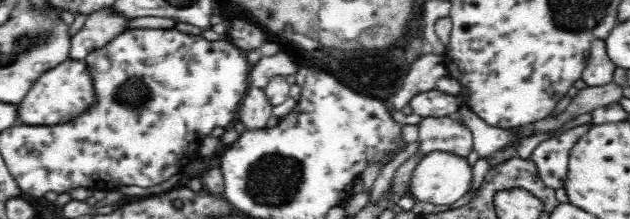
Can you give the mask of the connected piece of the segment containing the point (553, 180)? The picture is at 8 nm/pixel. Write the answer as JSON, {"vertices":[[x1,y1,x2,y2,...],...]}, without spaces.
{"vertices":[[583,123,565,131,559,131,541,141,531,153,531,161,537,167,540,179,547,188,564,187,568,175,568,159,575,142,589,131,595,123]]}

